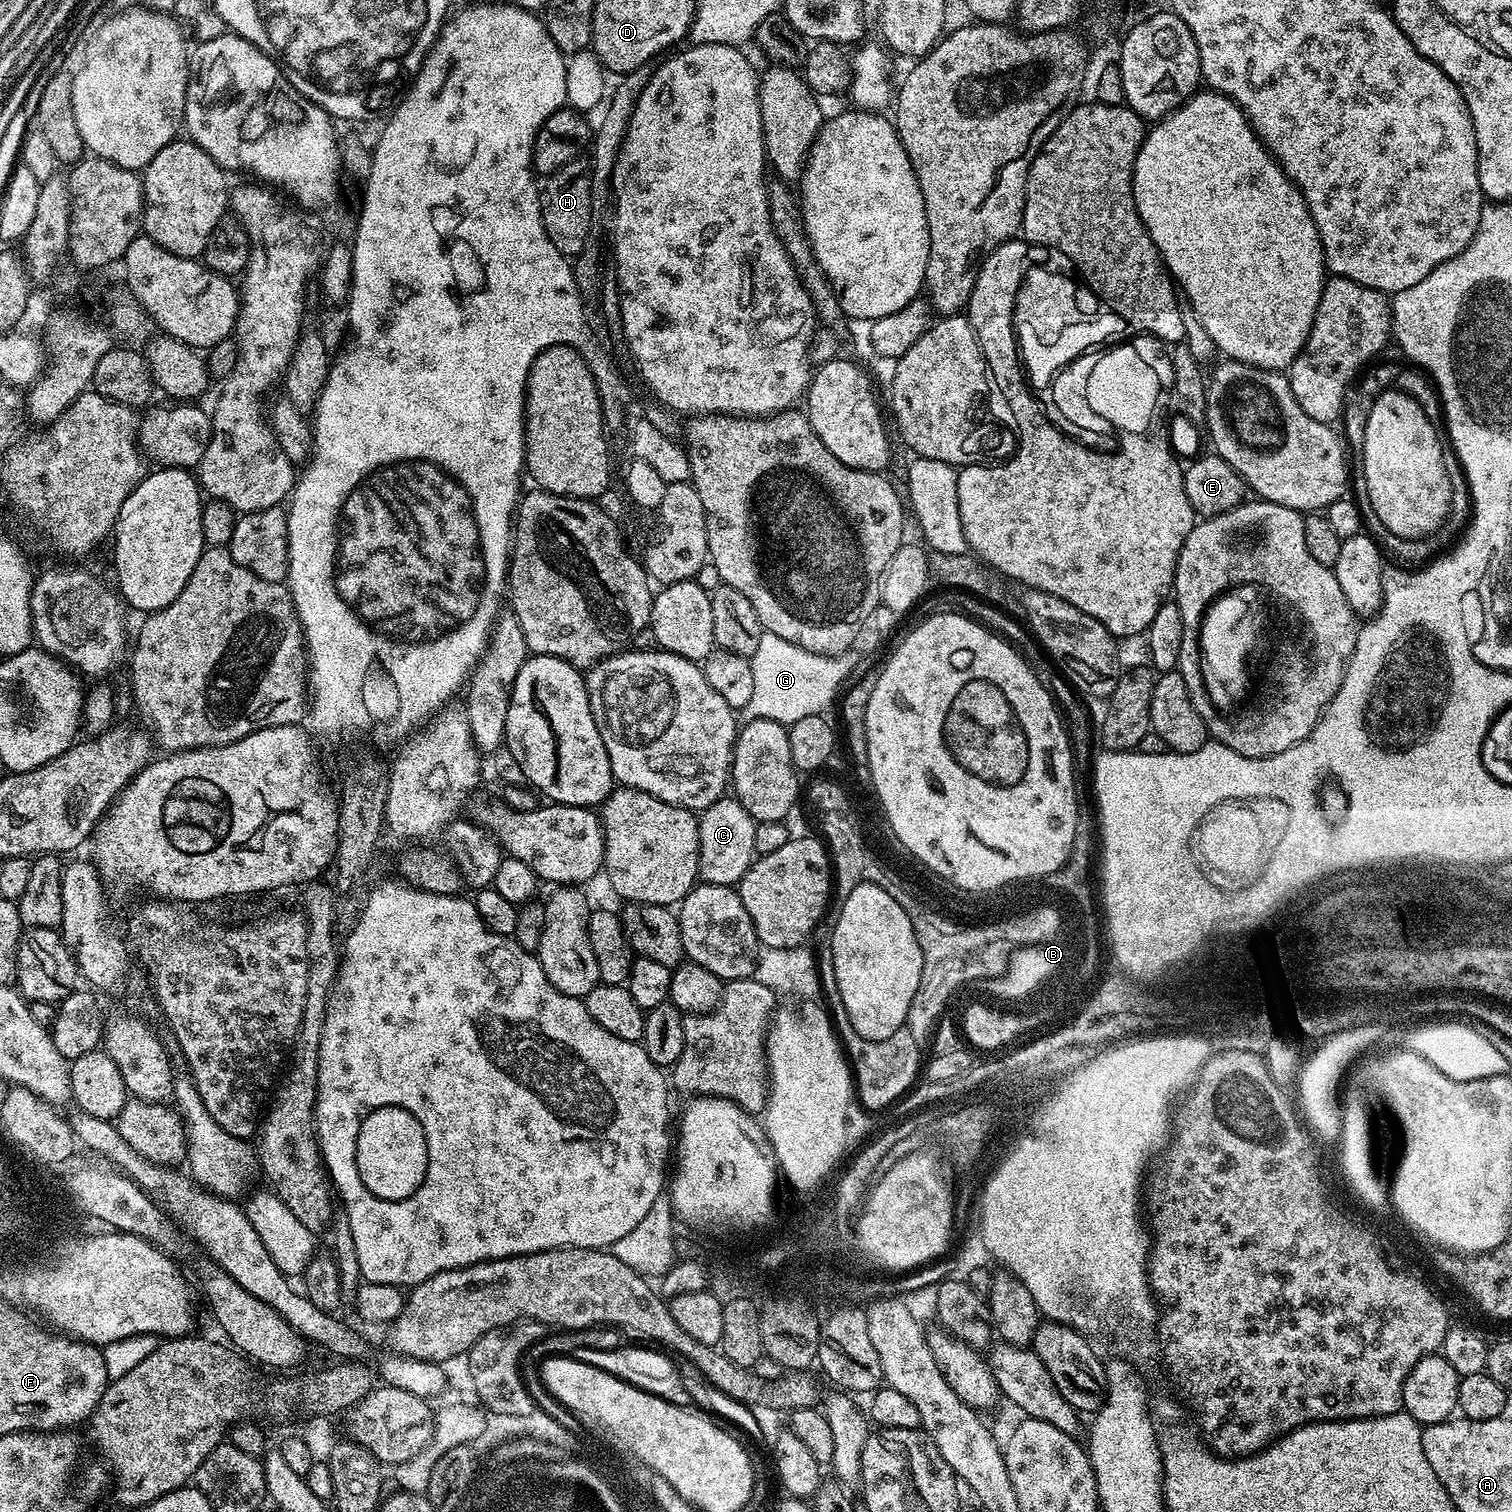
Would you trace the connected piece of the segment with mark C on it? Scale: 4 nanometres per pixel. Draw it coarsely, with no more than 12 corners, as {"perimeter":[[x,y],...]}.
{"perimeter":[[735,795],[699,815],[699,872],[739,885],[758,821]]}

